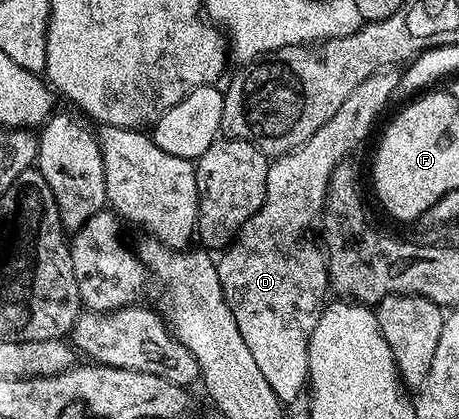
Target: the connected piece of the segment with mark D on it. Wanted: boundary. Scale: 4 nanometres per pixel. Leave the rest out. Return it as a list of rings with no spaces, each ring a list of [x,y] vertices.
[[[397,67],[381,69],[378,73],[371,74],[367,79],[363,79],[363,83],[359,83],[359,87],[355,87],[355,91],[351,91],[351,95],[347,95],[347,99],[343,102],[343,107],[339,107],[339,111],[335,111],[335,115],[331,115],[331,119],[327,119],[327,123],[323,123],[323,127],[319,127],[319,131],[315,131],[315,135],[311,135],[311,139],[304,141],[299,147],[295,147],[290,153],[283,153],[280,157],[270,160],[269,170],[267,171],[267,187],[265,188],[265,198],[261,206],[257,208],[257,212],[241,226],[241,230],[237,232],[233,239],[232,245],[228,246],[220,254],[219,260],[216,262],[217,274],[219,275],[219,283],[221,290],[225,296],[227,307],[231,311],[231,315],[235,321],[235,327],[239,327],[239,335],[243,335],[243,343],[247,343],[247,348],[251,350],[251,359],[255,359],[255,364],[259,366],[259,371],[263,375],[263,379],[267,379],[267,383],[271,387],[271,391],[275,391],[275,395],[282,403],[289,403],[297,396],[302,396],[303,390],[307,385],[309,376],[309,337],[313,333],[313,328],[319,316],[319,310],[322,308],[321,288],[326,288],[327,274],[325,271],[325,254],[322,246],[316,240],[309,238],[309,228],[314,228],[315,222],[318,220],[319,214],[325,203],[325,195],[329,189],[329,177],[333,174],[334,169],[346,160],[345,157],[365,136],[369,133],[369,128],[377,121],[377,116],[385,109],[385,104],[390,103],[396,85],[400,81],[402,70]]]

